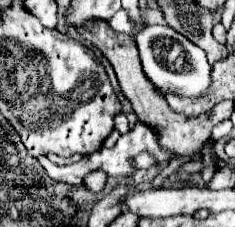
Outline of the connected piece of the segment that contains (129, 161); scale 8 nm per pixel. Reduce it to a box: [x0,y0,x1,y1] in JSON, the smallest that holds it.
[39,122,173,184]

